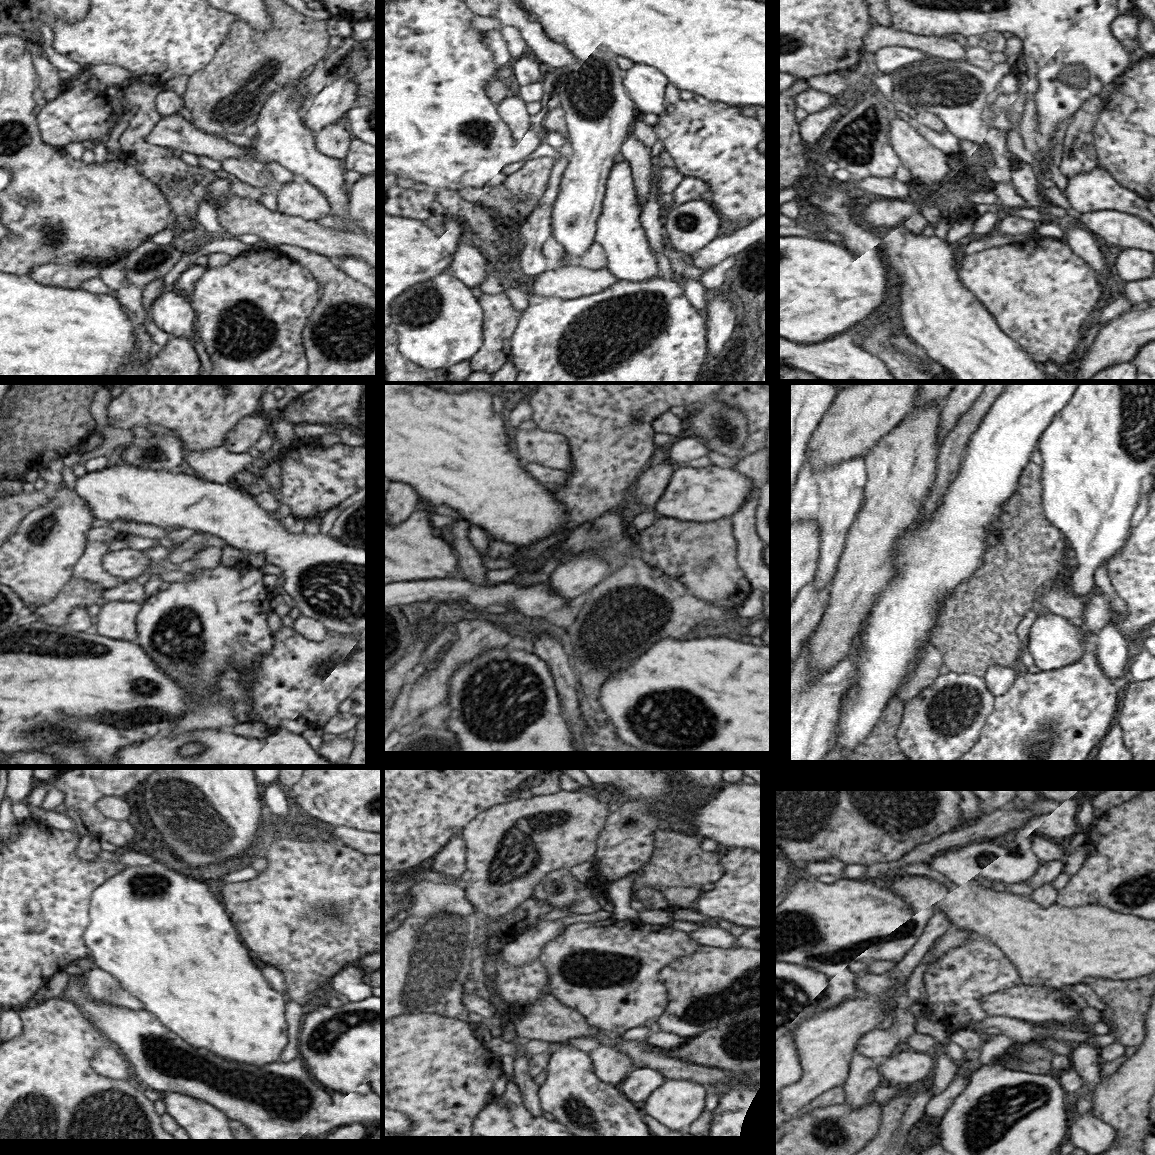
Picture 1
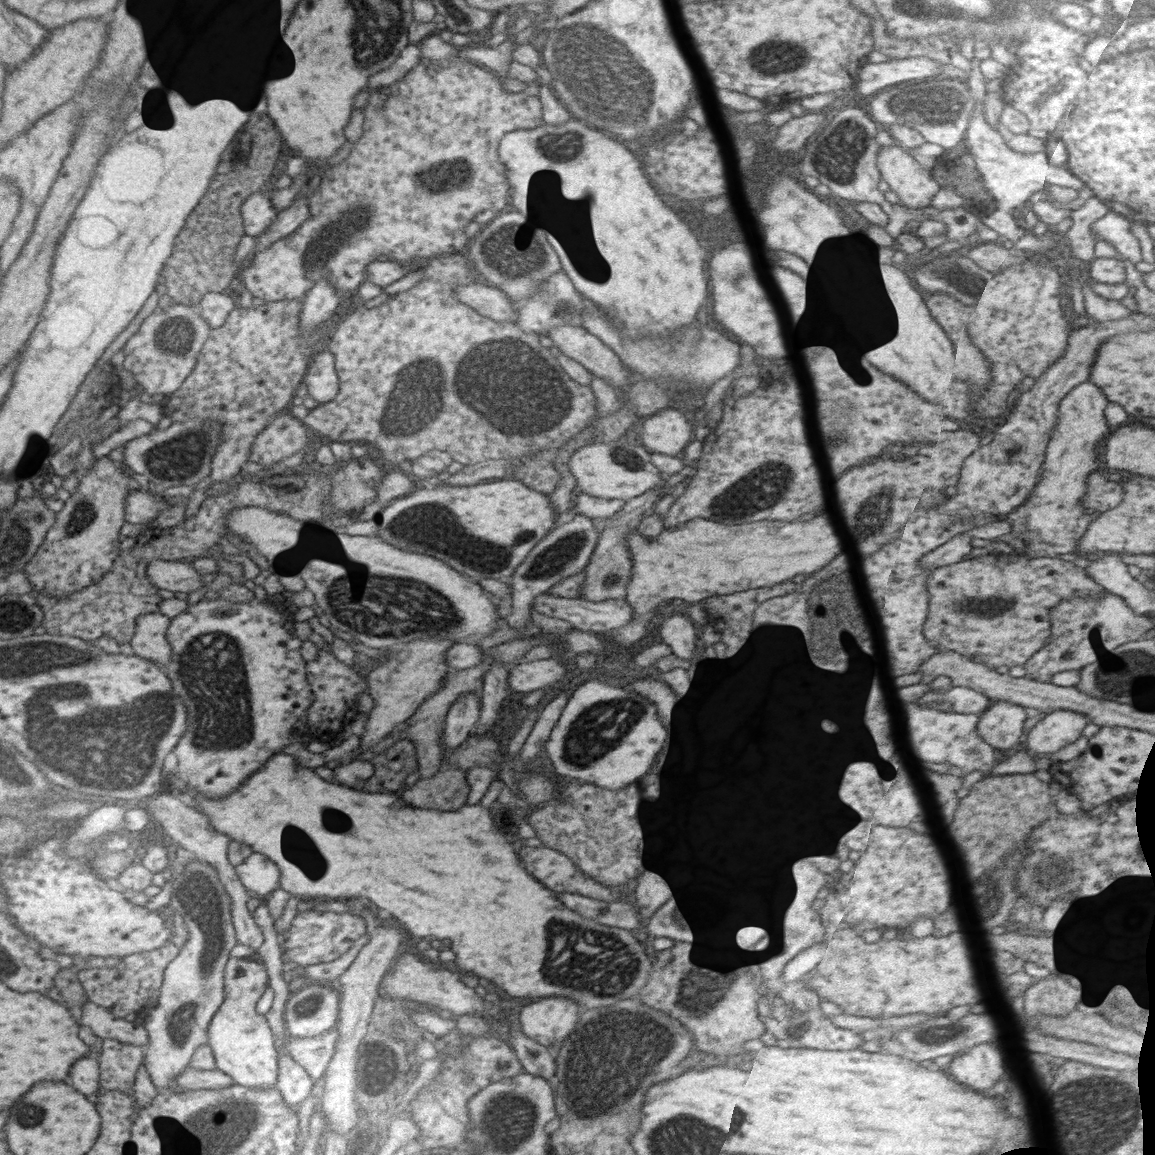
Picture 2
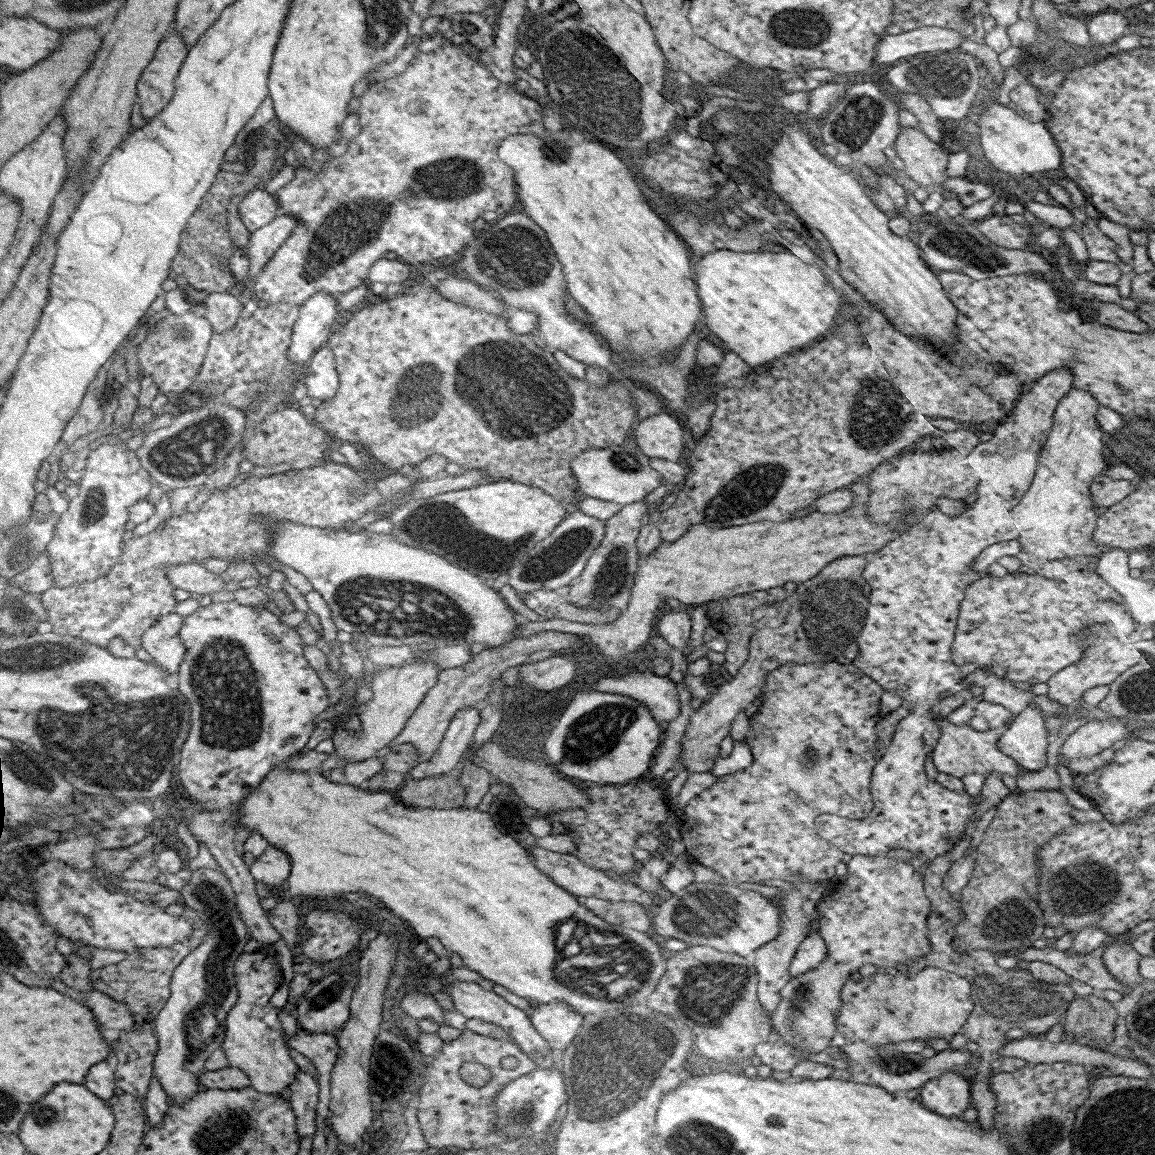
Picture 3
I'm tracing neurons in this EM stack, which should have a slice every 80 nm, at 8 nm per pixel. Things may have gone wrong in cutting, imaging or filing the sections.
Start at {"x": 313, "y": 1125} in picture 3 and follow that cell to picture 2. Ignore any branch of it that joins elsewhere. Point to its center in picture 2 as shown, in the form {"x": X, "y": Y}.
{"x": 297, "y": 1084}

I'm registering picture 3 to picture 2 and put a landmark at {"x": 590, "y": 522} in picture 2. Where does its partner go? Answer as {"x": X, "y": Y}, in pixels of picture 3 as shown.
{"x": 590, "y": 523}

